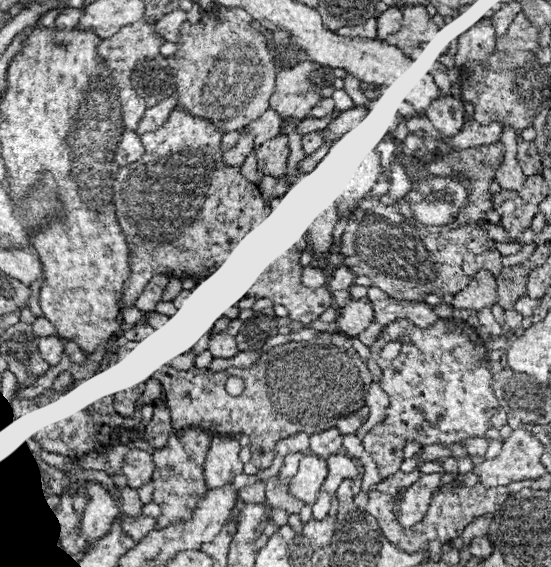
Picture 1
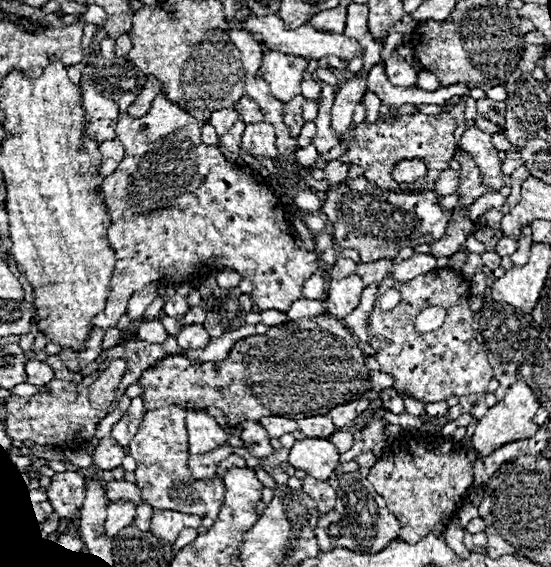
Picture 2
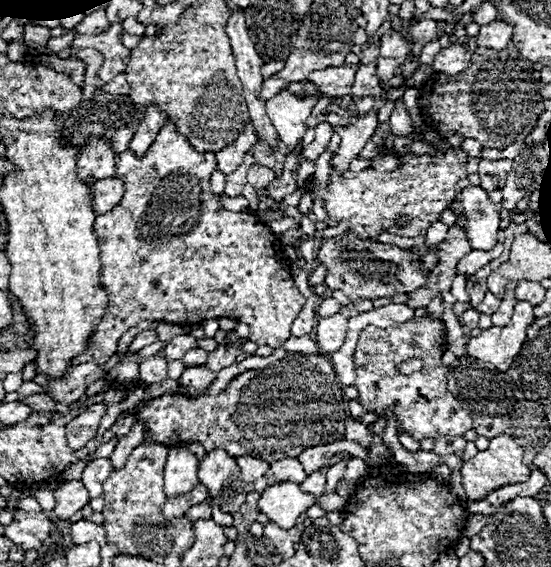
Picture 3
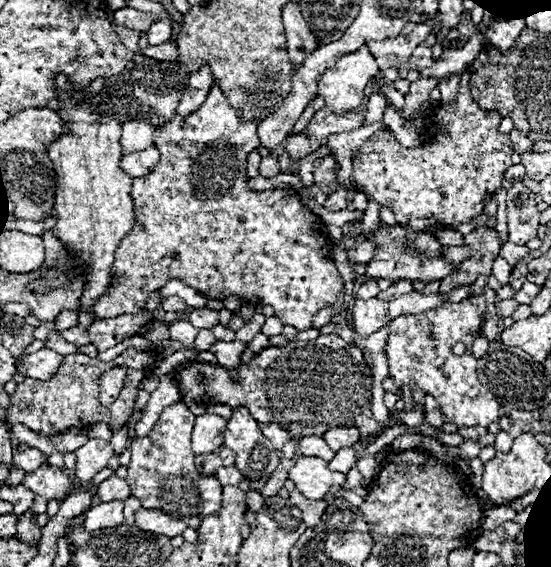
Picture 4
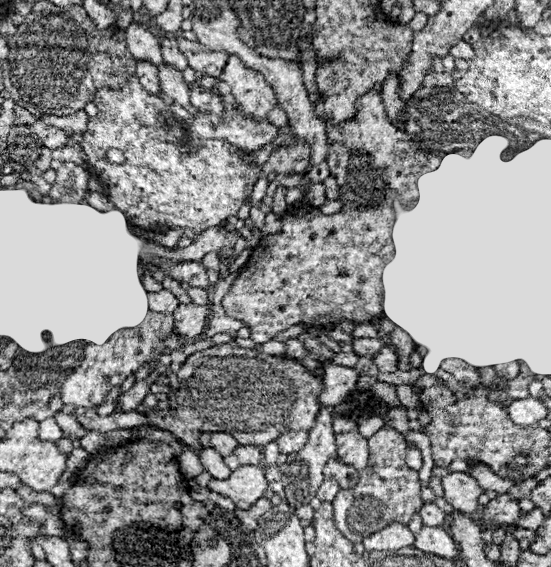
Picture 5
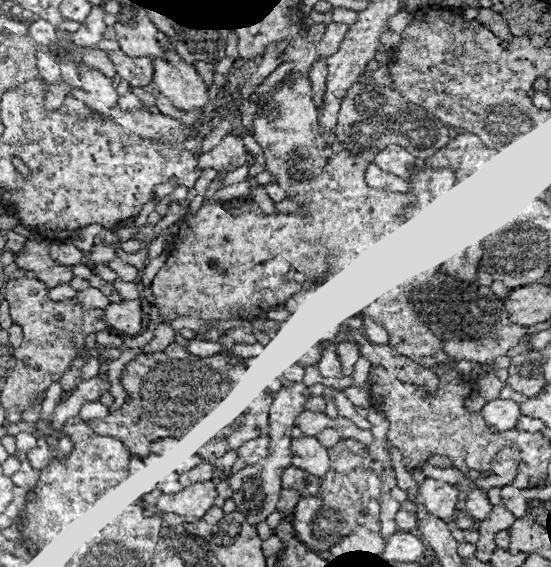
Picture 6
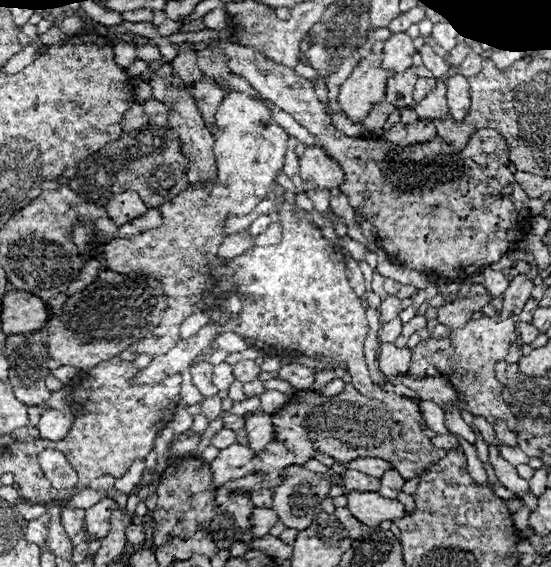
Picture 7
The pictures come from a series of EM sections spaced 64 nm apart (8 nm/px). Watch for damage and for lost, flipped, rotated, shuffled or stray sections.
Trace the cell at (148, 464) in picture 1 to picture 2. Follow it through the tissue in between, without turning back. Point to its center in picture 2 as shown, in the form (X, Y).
(108, 455)

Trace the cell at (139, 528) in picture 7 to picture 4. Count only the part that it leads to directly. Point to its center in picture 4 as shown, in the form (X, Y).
(116, 489)

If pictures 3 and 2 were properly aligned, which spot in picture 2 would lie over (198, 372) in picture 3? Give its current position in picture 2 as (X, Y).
(200, 336)

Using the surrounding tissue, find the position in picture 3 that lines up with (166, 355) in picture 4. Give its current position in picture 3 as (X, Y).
(139, 395)

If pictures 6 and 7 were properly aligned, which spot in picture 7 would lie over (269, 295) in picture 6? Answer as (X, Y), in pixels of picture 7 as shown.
(259, 335)

